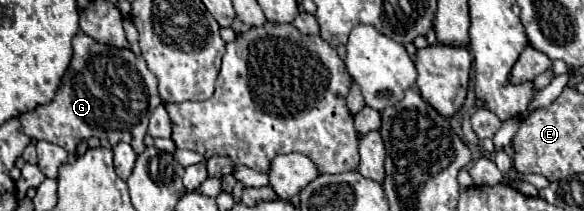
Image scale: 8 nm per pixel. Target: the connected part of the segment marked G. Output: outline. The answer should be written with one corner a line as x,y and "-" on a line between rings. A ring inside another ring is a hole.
78,33
72,39
72,61
70,67
56,89
56,97
20,115
24,133
36,141
44,139
56,143
68,153
74,153
78,141
90,137
106,137
114,147
126,141
136,153
146,149
144,137
148,133
148,119
156,105
160,105
160,95
156,91
156,77
146,67
146,61
134,55
130,49
118,49
102,45
92,37

